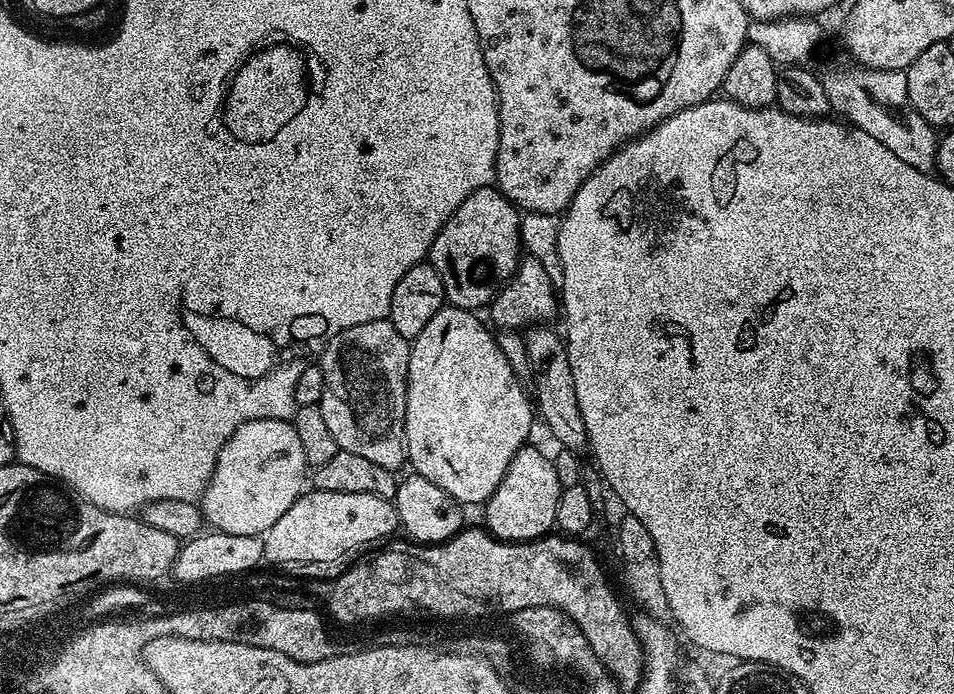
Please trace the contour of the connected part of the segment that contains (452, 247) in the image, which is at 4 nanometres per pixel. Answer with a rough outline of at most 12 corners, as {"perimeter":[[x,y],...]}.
{"perimeter":[[495,186],[454,210],[427,259],[453,308],[487,309],[522,259]]}

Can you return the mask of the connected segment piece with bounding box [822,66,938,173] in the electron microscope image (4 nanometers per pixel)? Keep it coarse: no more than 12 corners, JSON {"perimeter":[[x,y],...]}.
{"perimeter":[[832,68],[829,109],[914,170],[936,167],[937,129],[907,71]]}

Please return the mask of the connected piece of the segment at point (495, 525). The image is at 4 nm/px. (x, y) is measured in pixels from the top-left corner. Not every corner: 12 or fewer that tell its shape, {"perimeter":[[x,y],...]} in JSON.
{"perimeter":[[533,446],[514,454],[483,505],[497,540],[556,528],[562,481]]}

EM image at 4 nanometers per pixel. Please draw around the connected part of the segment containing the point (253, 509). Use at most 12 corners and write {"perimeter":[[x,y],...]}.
{"perimeter":[[258,418],[222,446],[205,521],[268,532],[305,491],[295,423]]}

